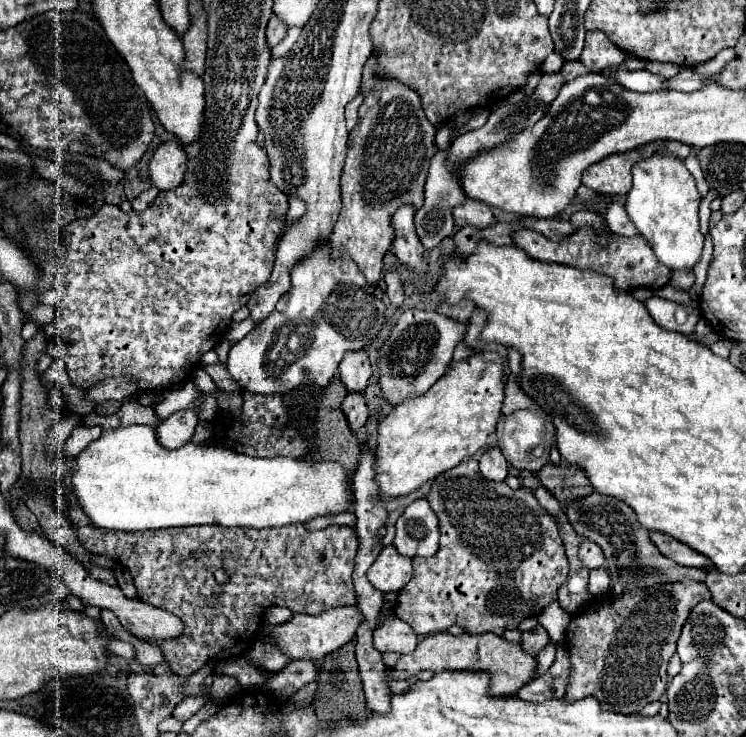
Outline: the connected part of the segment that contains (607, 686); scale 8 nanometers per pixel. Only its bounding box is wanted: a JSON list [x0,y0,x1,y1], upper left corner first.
[564,581,708,715]

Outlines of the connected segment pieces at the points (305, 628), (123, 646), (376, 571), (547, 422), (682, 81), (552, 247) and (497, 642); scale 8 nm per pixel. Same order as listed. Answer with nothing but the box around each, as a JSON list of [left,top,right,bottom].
[[270,605,364,659],[108,639,135,659],[366,545,412,593],[496,347,556,473],[666,69,704,91],[512,227,672,291],[390,633,536,697]]

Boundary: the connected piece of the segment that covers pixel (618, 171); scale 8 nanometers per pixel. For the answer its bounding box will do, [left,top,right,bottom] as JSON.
[582,143,662,195]

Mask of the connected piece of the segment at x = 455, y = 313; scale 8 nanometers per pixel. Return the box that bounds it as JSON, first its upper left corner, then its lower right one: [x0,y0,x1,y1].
[438,301,474,321]

